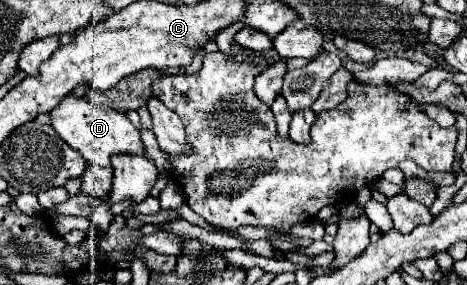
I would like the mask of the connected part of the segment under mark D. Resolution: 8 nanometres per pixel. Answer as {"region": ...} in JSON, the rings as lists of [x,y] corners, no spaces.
{"region":[[[68,94],[50,114],[50,124],[56,130],[56,134],[74,150],[80,152],[80,156],[86,160],[86,164],[94,166],[110,166],[110,158],[114,154],[144,154],[144,144],[140,140],[140,132],[132,126],[132,122],[126,118],[126,114],[116,112],[114,108],[108,108],[104,104],[94,104],[86,96],[74,96]]]}

